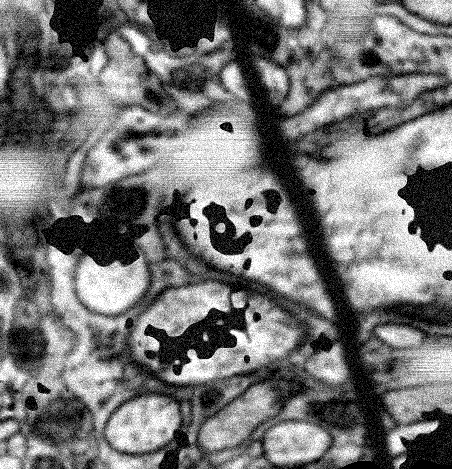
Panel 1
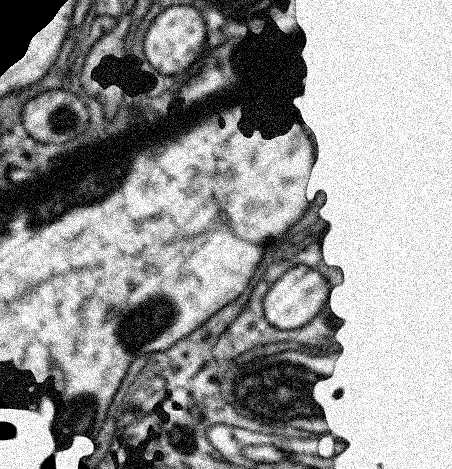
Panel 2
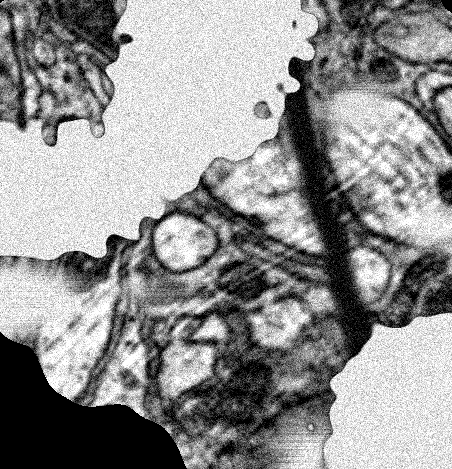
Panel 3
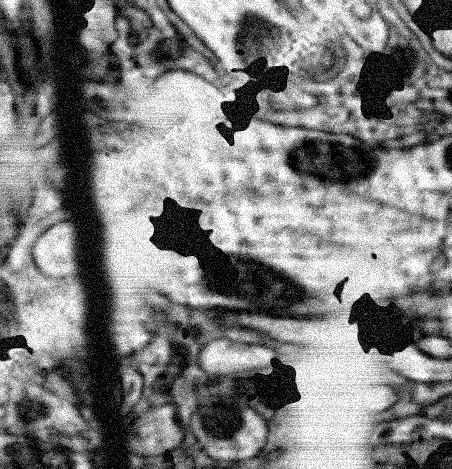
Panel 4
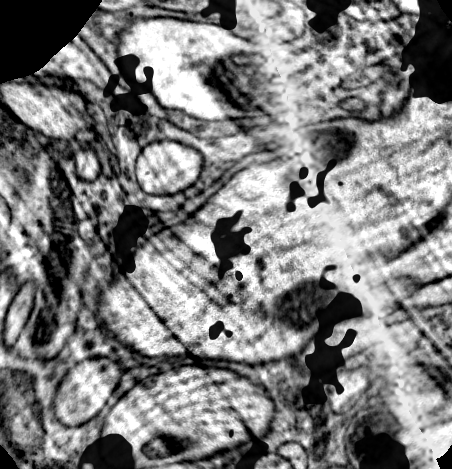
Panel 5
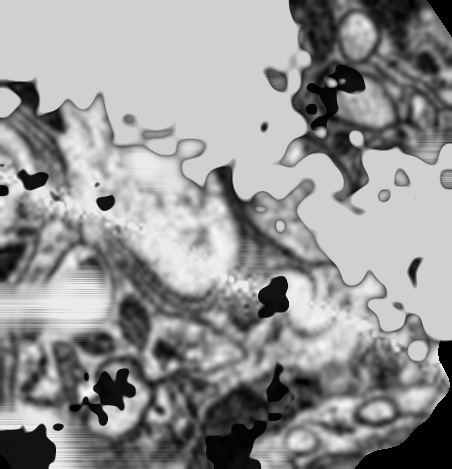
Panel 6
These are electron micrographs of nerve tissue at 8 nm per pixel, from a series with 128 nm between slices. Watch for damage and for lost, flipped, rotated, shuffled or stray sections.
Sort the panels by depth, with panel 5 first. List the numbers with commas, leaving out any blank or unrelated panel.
5, 4, 2, 3, 6, 1

